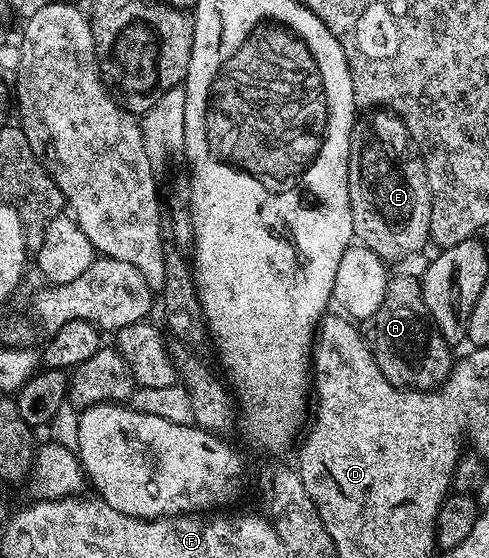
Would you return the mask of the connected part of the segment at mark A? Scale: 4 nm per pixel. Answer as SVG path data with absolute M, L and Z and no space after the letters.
M396 275L389 280L382 305L363 322L368 349L385 379L398 389L435 390L452 369L452 353L447 343L440 337L428 337L424 321L426 310L419 280Z

